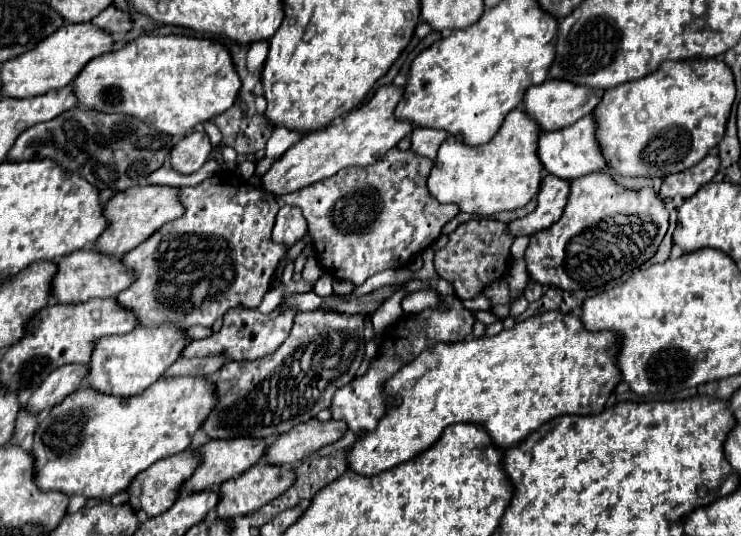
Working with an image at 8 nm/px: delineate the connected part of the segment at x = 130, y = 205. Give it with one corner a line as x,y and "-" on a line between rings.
145,184
145,186
135,186
131,190
115,194
105,204
105,218
109,220
109,226
97,238
99,250
107,250
107,254
117,254
117,258
123,258
135,246
139,246
141,242
145,242
163,224
167,224
167,222
177,220
179,216
183,216
185,208
179,202
179,192
181,192
179,188
171,188
171,186

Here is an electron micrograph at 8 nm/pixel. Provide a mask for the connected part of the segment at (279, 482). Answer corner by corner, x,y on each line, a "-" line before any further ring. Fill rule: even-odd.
259,462
255,466
251,466
247,472
243,472
237,478
231,478
227,482
221,484
219,488
219,504
217,504
217,516
219,518
235,518
235,516
243,516
243,514
251,514
255,510
259,510
261,506
269,504
271,500
275,500
277,496
281,496
285,490
289,490
295,482
297,474
293,466
275,466
275,464
267,464
267,462

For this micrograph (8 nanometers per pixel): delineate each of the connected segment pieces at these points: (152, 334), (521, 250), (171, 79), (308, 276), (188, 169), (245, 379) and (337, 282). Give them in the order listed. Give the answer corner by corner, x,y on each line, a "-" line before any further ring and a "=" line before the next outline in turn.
161,324
155,328
139,326
123,336
101,338
95,344
85,384
99,392
115,396
141,394
145,388
149,388
165,374
165,370
181,356
187,344
189,344
187,328
181,328
177,324
=
519,236
519,238
513,242
513,246
511,246
513,260
519,260
519,258
523,258
527,244
529,244
529,236
=
177,34
141,36
121,50
97,56
75,78
81,106
143,118
155,130
173,136
185,136
197,124
229,110
239,90
241,78
221,42
=
311,256
306,260
302,271
302,278
306,282
314,283
321,276
322,272
323,269
319,262
317,262
317,258
315,258
315,256
=
193,132
171,150
171,166
181,174
197,172
207,162
211,150
209,136
205,132
=
323,310
299,312
295,316
295,324
289,338
273,354
267,354
251,362
229,360
223,366
223,370
219,370
215,380
219,404
205,420
203,430
211,436
211,440
221,440
221,438
227,440
235,436
275,438
291,430
293,426
315,418
317,412
331,406
333,394
355,378
355,372
361,366
365,354
365,338
363,338
365,320
367,320
365,316
347,316
347,314
335,314
=
335,278
335,280
333,280
333,292
335,292
335,294
339,294
339,296
349,296
353,290
355,290
355,284
353,284
353,282
347,282
347,280
341,280
341,278

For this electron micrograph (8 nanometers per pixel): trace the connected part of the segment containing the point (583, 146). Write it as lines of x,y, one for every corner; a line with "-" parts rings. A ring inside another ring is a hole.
587,114
585,118
581,118
573,126
567,126
557,132
543,132
539,136
539,158
545,166
545,170
549,174
555,174
565,180
573,180
573,178
603,170
607,166
607,162
601,154
601,146
597,142
597,138
595,138
595,126
597,126
595,116

